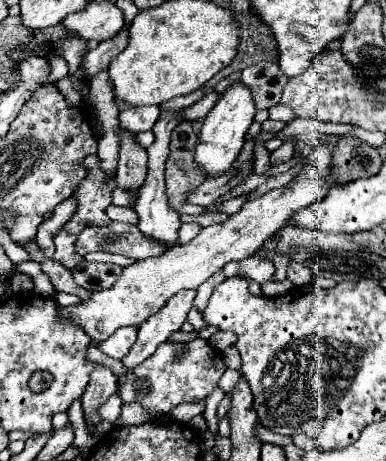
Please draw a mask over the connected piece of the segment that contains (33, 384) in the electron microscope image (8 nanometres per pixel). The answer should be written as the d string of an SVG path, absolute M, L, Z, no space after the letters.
M36 371L30 378L28 385L34 392L46 390L53 380L52 375L46 371Z

